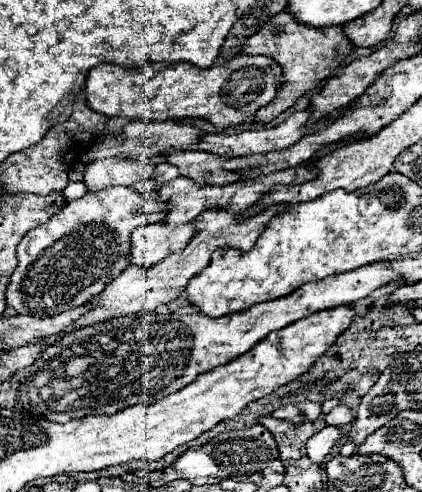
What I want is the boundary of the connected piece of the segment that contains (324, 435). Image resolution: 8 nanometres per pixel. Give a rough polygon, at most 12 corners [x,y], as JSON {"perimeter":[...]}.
{"perimeter":[[327,425],[306,442],[308,456],[321,463],[340,436]]}

